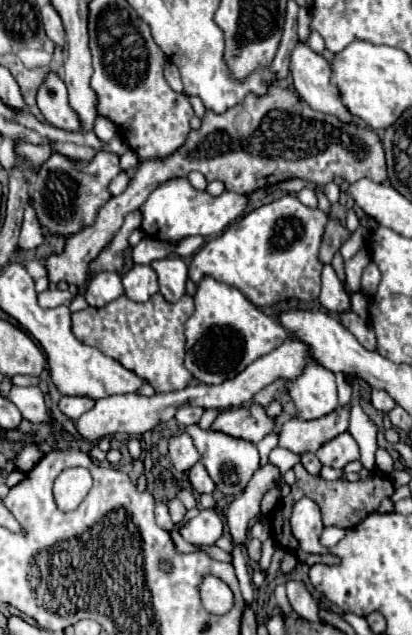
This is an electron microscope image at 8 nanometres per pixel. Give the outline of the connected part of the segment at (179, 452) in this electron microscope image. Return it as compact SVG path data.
M187 433L171 435L169 457L171 457L171 463L177 471L189 471L199 461L199 453L193 445L193 439Z

